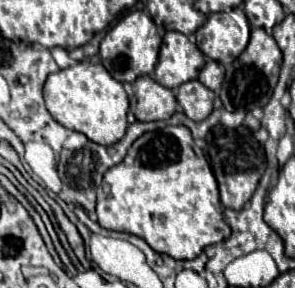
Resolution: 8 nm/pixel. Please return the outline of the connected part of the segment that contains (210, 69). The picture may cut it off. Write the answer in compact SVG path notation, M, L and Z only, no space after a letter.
M207 61L205 67L201 69L199 73L199 81L209 87L211 91L217 91L221 87L221 81L223 81L223 67L217 63L217 61Z

